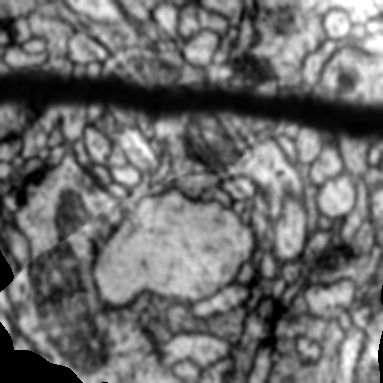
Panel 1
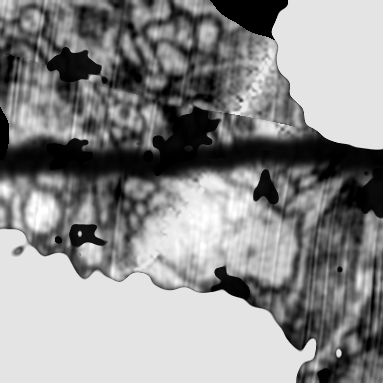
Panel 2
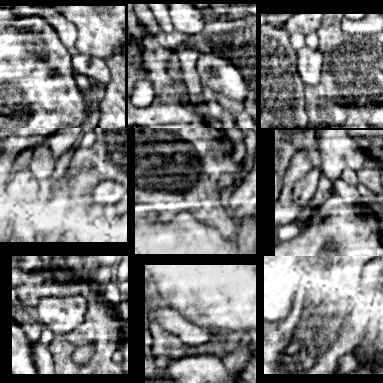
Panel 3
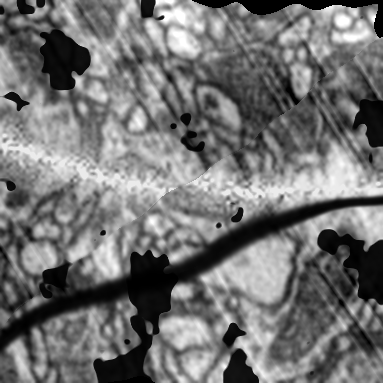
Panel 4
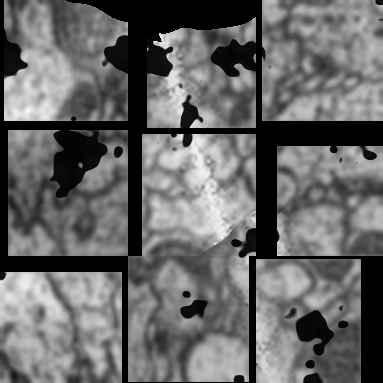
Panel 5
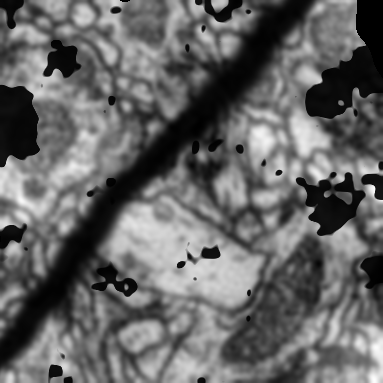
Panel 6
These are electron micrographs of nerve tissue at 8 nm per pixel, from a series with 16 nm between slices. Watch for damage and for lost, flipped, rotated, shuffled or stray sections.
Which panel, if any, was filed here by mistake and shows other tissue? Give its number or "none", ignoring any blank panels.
5

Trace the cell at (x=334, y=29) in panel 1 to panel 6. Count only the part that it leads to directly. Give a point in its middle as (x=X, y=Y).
(x=82, y=14)

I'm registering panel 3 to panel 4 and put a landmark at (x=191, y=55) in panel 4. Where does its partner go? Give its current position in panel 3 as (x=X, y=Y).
(x=194, y=28)

